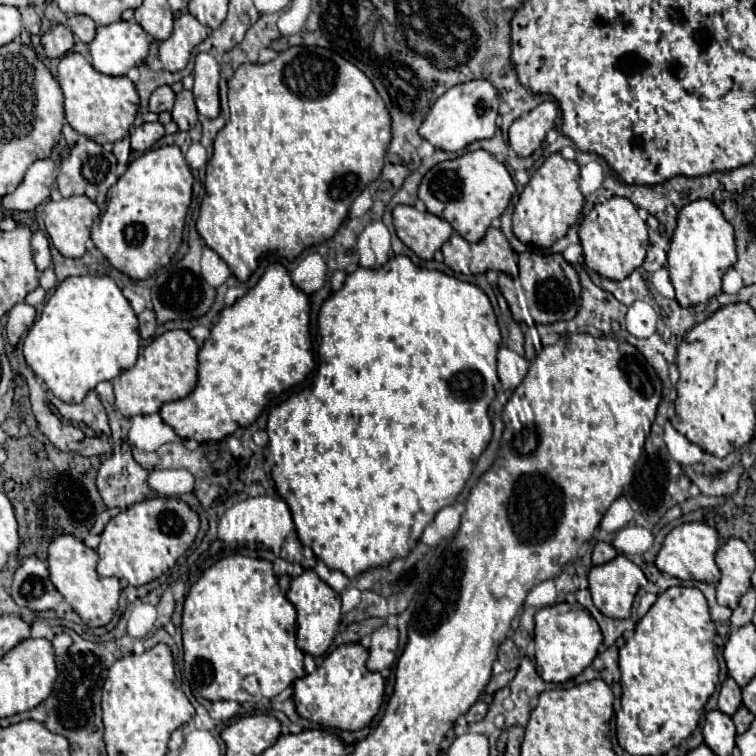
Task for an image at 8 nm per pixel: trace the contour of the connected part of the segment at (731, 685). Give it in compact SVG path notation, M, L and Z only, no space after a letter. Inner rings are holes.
M728 678L722 684L720 690L720 700L718 700L718 710L724 712L726 716L734 716L734 712L742 706L742 690L736 686L736 682L732 682L732 678Z

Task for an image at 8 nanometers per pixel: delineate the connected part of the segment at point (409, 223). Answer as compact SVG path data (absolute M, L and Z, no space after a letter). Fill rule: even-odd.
M400 204L392 216L398 238L422 260L432 260L434 252L440 250L452 234L452 226L446 220L430 212L420 212L414 206Z

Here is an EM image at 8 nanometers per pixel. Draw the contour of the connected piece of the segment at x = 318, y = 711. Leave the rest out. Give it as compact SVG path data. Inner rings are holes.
M344 644L338 646L322 666L304 678L294 682L294 704L296 712L324 728L348 730L356 732L370 724L370 720L378 714L384 700L384 678L382 674L372 674L366 668L368 650L362 644Z

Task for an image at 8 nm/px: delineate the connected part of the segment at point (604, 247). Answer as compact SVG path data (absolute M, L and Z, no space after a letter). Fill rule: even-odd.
M614 196L604 204L596 204L580 224L580 242L584 248L586 266L610 280L624 280L630 272L640 268L648 252L648 228L638 216L638 208L628 200Z

